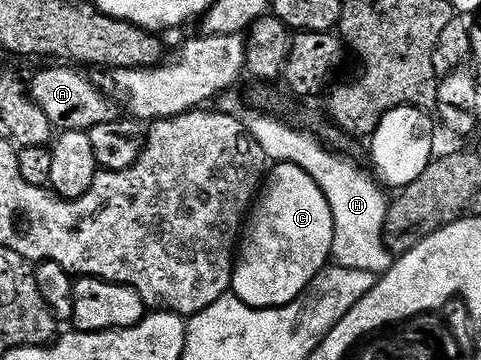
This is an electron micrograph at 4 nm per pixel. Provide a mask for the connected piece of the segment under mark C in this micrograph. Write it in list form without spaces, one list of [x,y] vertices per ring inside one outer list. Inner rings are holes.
[[[291,162],[272,164],[237,245],[230,292],[251,309],[277,309],[287,305],[300,297],[308,283],[327,268],[333,233],[333,212],[318,183]],[[290,249],[295,257],[307,257],[304,273],[287,273]]]

